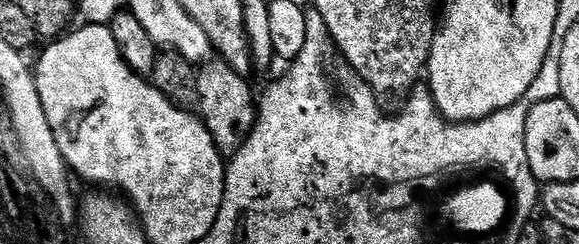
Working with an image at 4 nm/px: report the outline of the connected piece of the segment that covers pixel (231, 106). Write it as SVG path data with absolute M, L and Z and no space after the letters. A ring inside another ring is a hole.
M223 60L213 61L206 61L196 71L196 105L201 106L199 117L211 132L222 155L232 156L244 144L245 137L253 131L254 120L257 119L255 94L253 98L253 90L249 87L250 79L246 75L237 74L235 68L231 68Z

